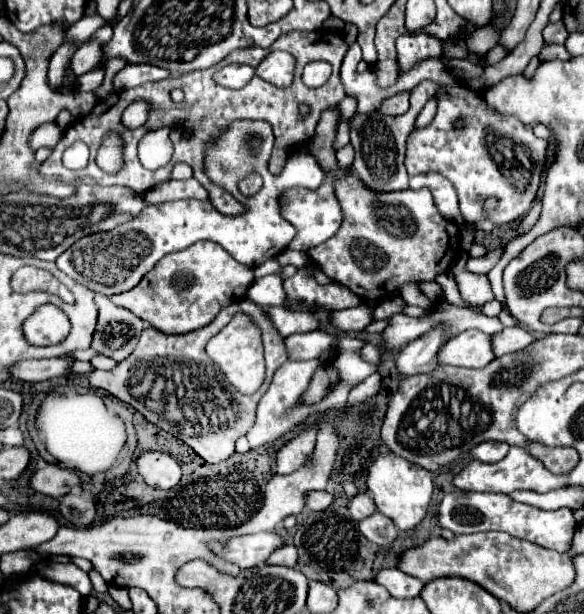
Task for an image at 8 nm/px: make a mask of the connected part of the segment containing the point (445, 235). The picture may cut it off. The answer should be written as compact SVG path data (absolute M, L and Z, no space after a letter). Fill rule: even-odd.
M334 109L330 113L322 113L322 121L318 123L316 135L310 141L310 151L314 153L314 157L318 157L318 163L322 165L324 171L334 169L338 173L336 189L338 189L338 199L340 199L342 213L344 213L344 223L342 223L342 229L330 241L310 249L310 259L332 281L348 287L362 301L376 301L376 299L382 301L390 295L396 295L404 283L436 279L436 275L444 273L458 255L458 227L452 225L450 221L446 221L442 217L442 213L436 209L430 189L418 189L418 191L406 189L406 191L396 191L396 193L370 193L370 189L366 189L358 181L358 177L354 175L352 169L340 171L336 165L336 151L332 149L334 133L338 127L338 117L340 117L338 109Z

